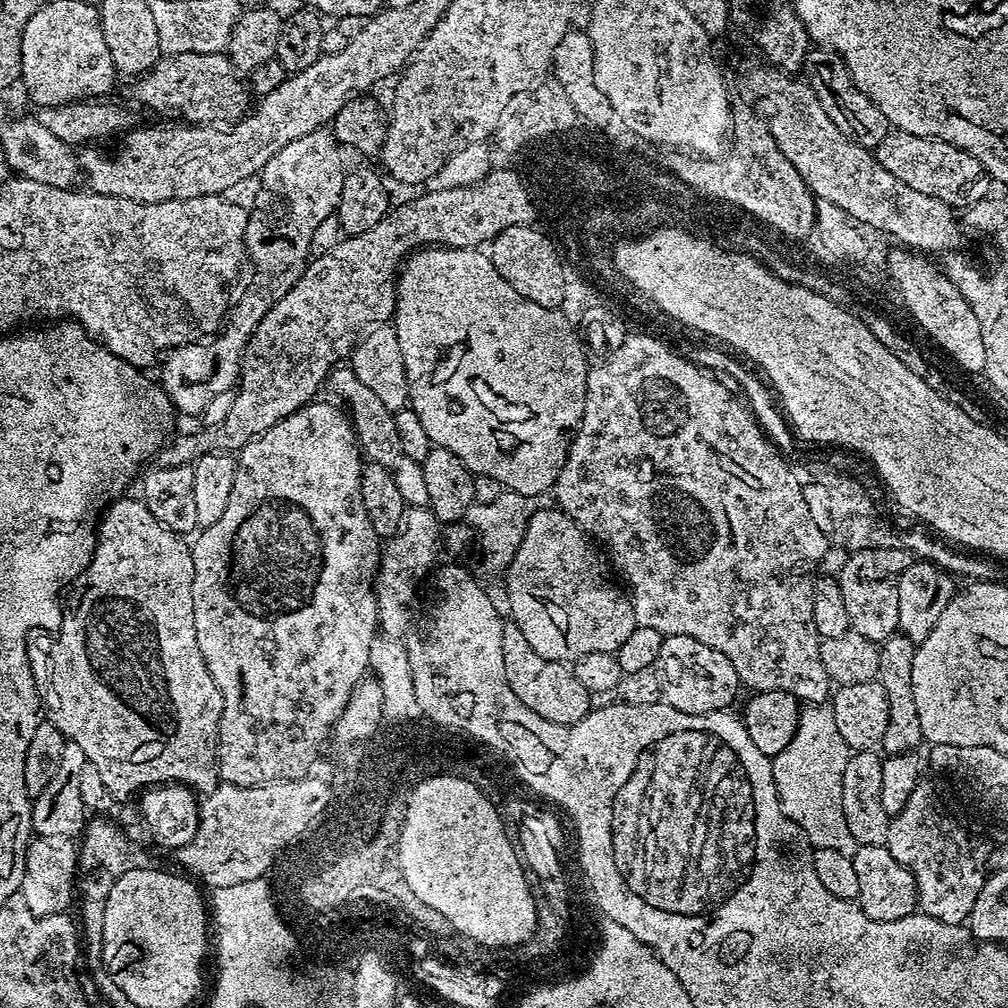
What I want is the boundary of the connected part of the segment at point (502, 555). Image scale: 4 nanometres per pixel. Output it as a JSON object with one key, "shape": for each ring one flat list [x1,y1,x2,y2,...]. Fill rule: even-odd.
{"shape":[[501,491,498,498,489,504,476,504,470,513,470,524,478,533,478,544,480,540,480,572,478,576,485,585,491,586,496,579,507,573,510,562,514,562,514,554,518,554,518,546,522,546,522,538,526,534,526,528,530,526,530,520,541,508,553,507,554,500,551,495,541,494,539,496,527,496,517,492]]}

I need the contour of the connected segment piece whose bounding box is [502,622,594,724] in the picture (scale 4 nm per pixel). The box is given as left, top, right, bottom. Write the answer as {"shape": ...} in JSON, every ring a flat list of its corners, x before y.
{"shape":[[514,622,504,624,502,654,505,656,506,678,517,698,534,714,559,724,573,724,594,707,593,693,578,682,575,671,567,663,542,658,526,640,526,634]]}

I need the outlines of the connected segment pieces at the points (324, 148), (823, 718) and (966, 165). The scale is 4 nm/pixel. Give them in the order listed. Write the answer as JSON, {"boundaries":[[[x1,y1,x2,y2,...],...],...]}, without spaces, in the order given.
{"boundaries":[[[325,126,287,143,259,172,260,188,255,192,254,207,248,213,244,250,251,263,252,260,256,263,257,270,268,276,268,288,273,292,273,297,285,296,296,285,312,256,314,230,318,230,324,219,336,215,346,173,340,152,342,148,337,143,334,132,331,127]],[[808,706,801,711,793,740,778,755,771,757,776,792,784,813,808,835,808,843,816,848,833,848,852,857,858,847,854,834,846,827,846,814,842,814,842,774,846,774,846,762,850,750,838,734,838,725,828,706]],[[899,130,889,131,888,136,882,138,882,142,874,149,874,155,883,168,890,170,890,174,894,174,898,182,906,182,910,190,918,190,918,194,926,194,951,205,955,205,956,199,963,192,970,191,982,177,978,158,950,142,931,140,929,136,915,136]]]}

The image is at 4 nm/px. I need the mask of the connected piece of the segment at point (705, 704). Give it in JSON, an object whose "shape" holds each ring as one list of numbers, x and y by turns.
{"shape":[[665,636,658,661,658,671,662,678,662,700,674,710,682,710,686,714,707,714,731,709,736,695,742,691,740,676,734,670,730,658,710,646,706,642,698,642,693,636]]}

